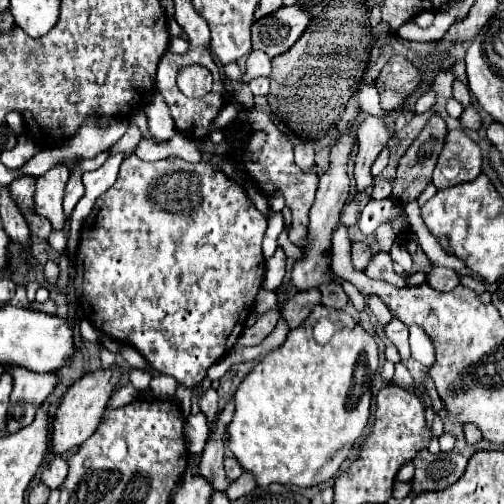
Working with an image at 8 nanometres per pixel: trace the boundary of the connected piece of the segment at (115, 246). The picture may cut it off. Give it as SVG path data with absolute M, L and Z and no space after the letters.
M131 155L131 157L123 159L115 185L109 187L95 201L91 213L83 219L79 247L75 253L75 293L77 293L79 305L83 307L85 315L89 317L89 321L93 323L93 327L97 331L107 333L111 339L115 339L119 343L135 347L155 371L171 375L177 379L177 383L191 389L205 379L207 369L213 363L217 363L223 355L227 355L233 349L239 335L243 333L245 321L251 313L251 307L255 305L257 291L261 289L263 277L265 277L265 257L261 251L261 241L263 241L265 229L267 229L267 219L255 209L255 205L251 203L247 193L233 179L229 179L223 171L213 169L209 163L205 163L205 161L187 163L179 157L167 157L163 161L149 163L149 161L141 161L139 157Z

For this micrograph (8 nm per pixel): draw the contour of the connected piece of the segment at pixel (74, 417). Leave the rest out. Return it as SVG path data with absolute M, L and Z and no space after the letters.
M117 369L95 371L95 373L83 375L69 387L69 391L63 395L61 405L57 407L53 423L51 423L51 453L55 453L55 455L67 453L69 449L79 447L79 443L83 443L97 431L105 405L111 397L111 391L113 391L115 383L119 381L119 375L121 373Z

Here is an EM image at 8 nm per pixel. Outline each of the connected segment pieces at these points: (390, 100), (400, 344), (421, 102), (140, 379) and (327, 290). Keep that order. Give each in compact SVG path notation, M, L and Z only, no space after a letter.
M401 55L391 57L375 81L375 87L381 95L383 111L399 109L419 83L421 71L413 65L413 61Z
M393 319L387 327L385 327L385 337L397 345L399 353L403 359L411 357L411 347L409 347L409 327L405 323L401 323L399 319Z
M431 90L426 92L418 99L415 105L414 115L421 114L429 109L431 109L432 105L436 101L436 93L435 91Z
M131 369L129 372L131 384L140 393L144 392L146 389L149 388L151 377L152 377L151 374L145 370Z
M325 283L319 287L321 295L323 295L323 305L325 307L335 307L335 309L343 309L349 301L349 297L345 295L343 287L337 283Z

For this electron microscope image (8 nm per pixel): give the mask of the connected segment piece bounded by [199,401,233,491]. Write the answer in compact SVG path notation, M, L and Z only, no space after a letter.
M229 401L225 411L219 415L217 429L213 431L205 451L201 453L201 463L199 463L199 475L207 479L215 491L225 491L229 487L229 479L225 477L223 471L223 441L225 441L225 423L231 421L231 407L233 401Z

